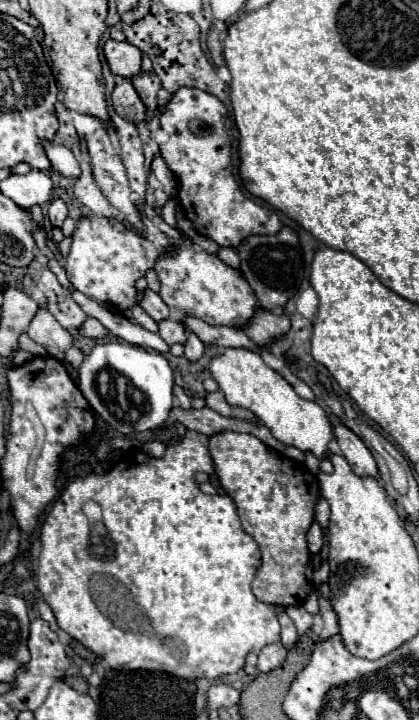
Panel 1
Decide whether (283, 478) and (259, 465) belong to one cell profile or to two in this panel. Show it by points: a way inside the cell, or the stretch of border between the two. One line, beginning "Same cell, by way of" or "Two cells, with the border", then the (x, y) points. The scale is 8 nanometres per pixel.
Same cell, by way of (272, 465)

